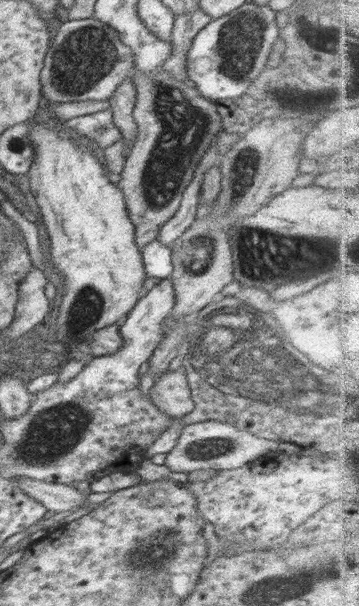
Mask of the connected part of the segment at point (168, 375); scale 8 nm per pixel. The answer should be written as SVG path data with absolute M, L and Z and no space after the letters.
M182 368L167 371L157 377L154 386L149 390L148 397L170 417L184 417L194 408L191 390L187 383L186 373Z

